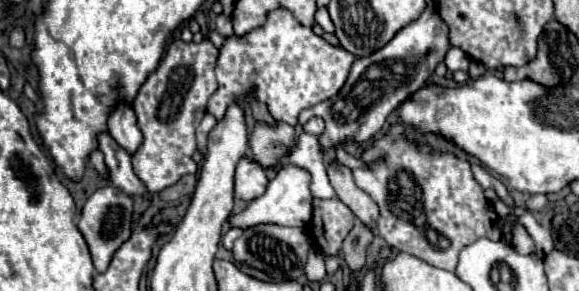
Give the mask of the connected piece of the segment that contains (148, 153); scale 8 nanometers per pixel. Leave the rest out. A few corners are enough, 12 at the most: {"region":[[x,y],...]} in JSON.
{"region":[[172,40],[134,100],[132,156],[154,194],[196,174],[218,86],[210,40]]}

